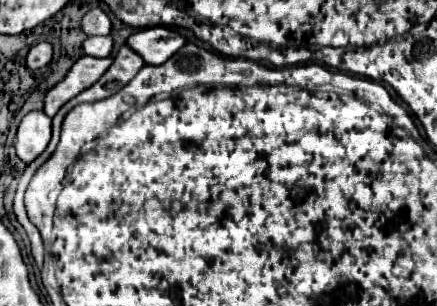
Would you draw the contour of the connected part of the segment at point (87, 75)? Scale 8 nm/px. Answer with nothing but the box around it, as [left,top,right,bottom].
[44,56,112,118]

